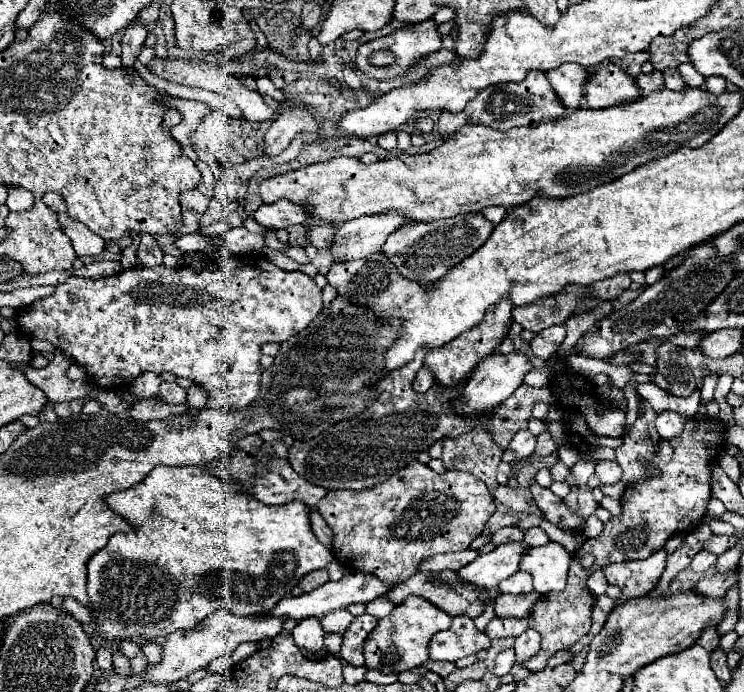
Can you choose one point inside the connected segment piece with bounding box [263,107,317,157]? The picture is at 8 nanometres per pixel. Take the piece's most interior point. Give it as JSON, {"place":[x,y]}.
{"place":[289,123]}

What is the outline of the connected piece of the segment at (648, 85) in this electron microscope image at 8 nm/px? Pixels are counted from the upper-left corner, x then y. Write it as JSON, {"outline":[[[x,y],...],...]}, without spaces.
{"outline":[[[651,71],[649,75],[643,75],[643,73],[641,73],[641,75],[637,77],[637,85],[639,85],[639,89],[645,91],[645,93],[665,89],[665,83],[663,83],[661,75],[663,75],[663,71]]]}

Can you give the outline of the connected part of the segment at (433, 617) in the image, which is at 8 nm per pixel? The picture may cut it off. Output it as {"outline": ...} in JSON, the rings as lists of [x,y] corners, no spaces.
{"outline":[[[409,597],[405,603],[397,605],[391,615],[379,619],[377,627],[365,639],[365,667],[379,669],[383,673],[403,673],[407,669],[419,667],[423,661],[429,659],[429,641],[431,637],[451,627],[451,615],[435,607],[423,597]]]}

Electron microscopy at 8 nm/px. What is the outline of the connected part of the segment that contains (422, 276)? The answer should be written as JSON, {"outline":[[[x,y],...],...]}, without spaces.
{"outline":[[[481,213],[455,215],[433,223],[415,223],[389,235],[381,247],[381,253],[393,261],[393,265],[399,269],[401,275],[405,275],[405,279],[413,279],[417,283],[437,281],[451,267],[473,255],[489,239],[491,231],[493,225]]]}

